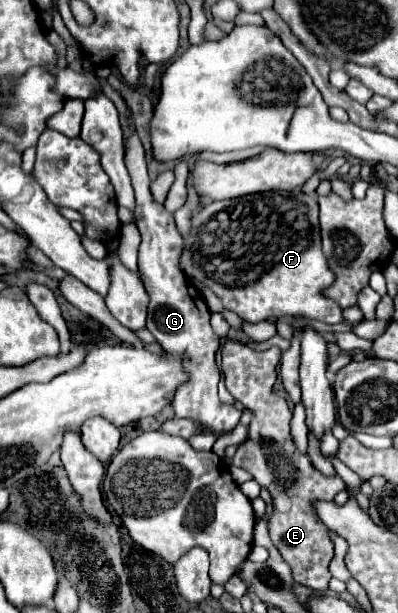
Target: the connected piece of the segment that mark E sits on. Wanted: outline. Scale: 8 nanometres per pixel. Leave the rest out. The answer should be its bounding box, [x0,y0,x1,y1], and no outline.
[222,342,346,590]

